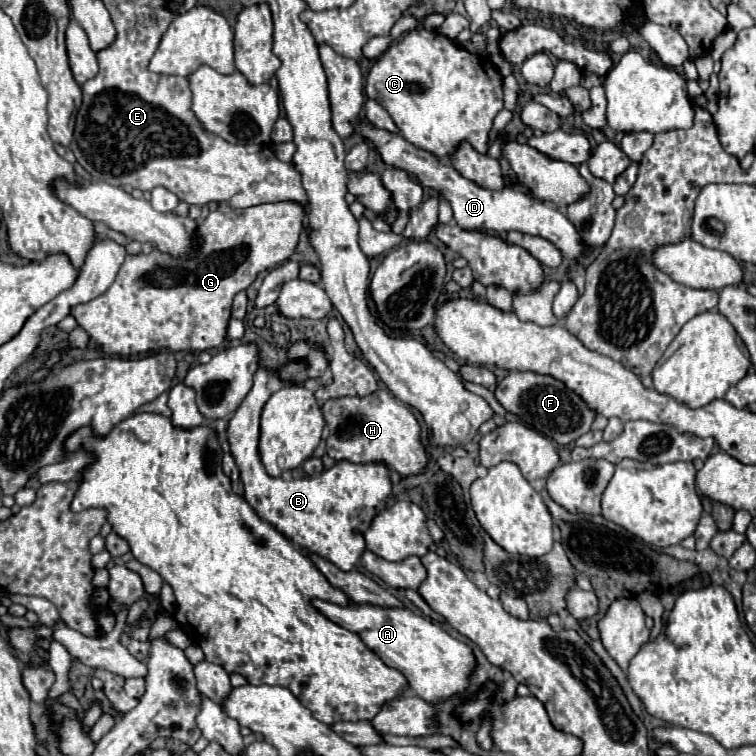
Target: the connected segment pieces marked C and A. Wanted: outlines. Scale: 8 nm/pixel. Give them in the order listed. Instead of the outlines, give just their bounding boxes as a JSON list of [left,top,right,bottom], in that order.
[[366,29,504,159],[312,599,476,703]]

